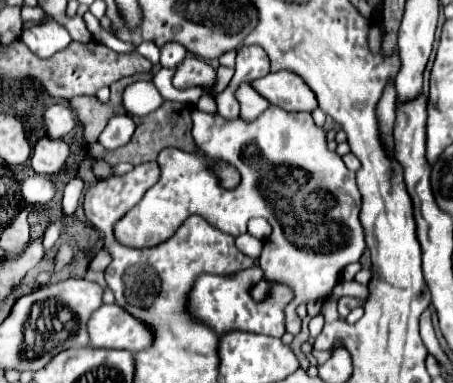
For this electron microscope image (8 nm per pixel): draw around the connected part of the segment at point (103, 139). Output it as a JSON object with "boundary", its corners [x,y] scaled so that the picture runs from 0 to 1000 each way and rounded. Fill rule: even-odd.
{"boundary":[[[283,300],[269,305],[247,305],[225,342],[216,373],[225,373],[234,389],[260,389],[287,368],[296,347],[296,316]]]}

